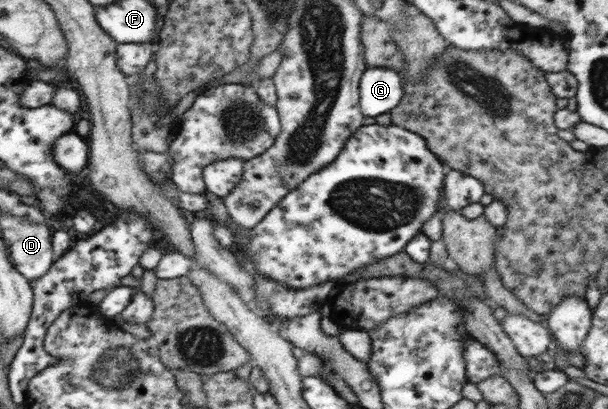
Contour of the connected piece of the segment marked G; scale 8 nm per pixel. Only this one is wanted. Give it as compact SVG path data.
M366 67L359 83L361 113L377 117L391 112L402 101L403 81L399 72L386 67Z

